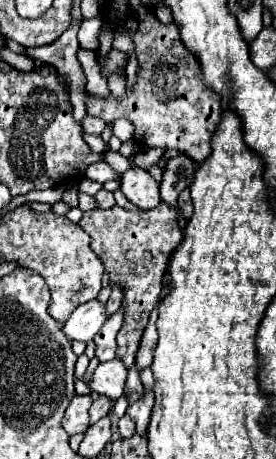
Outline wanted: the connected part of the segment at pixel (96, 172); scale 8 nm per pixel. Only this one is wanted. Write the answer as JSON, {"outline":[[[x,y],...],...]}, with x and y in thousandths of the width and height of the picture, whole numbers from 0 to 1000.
{"outline":[[[344,353],[344,362],[322,362],[315,379],[308,379],[322,392],[344,392],[344,397],[388,397],[388,392],[431,392],[438,379],[424,379],[388,353]]]}

